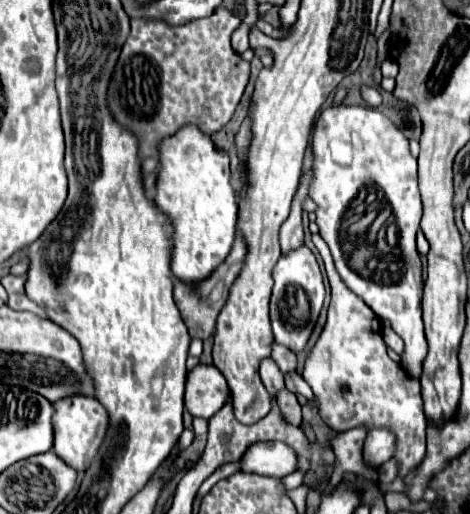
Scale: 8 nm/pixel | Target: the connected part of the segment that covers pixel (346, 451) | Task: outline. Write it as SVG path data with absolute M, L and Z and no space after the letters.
M355 428L355 430L347 430L343 434L337 434L329 440L337 462L335 462L335 470L339 474L345 472L353 472L353 474L369 474L369 480L377 482L377 472L369 472L369 468L363 464L363 456L361 456L361 448L365 442L367 430L365 428Z

